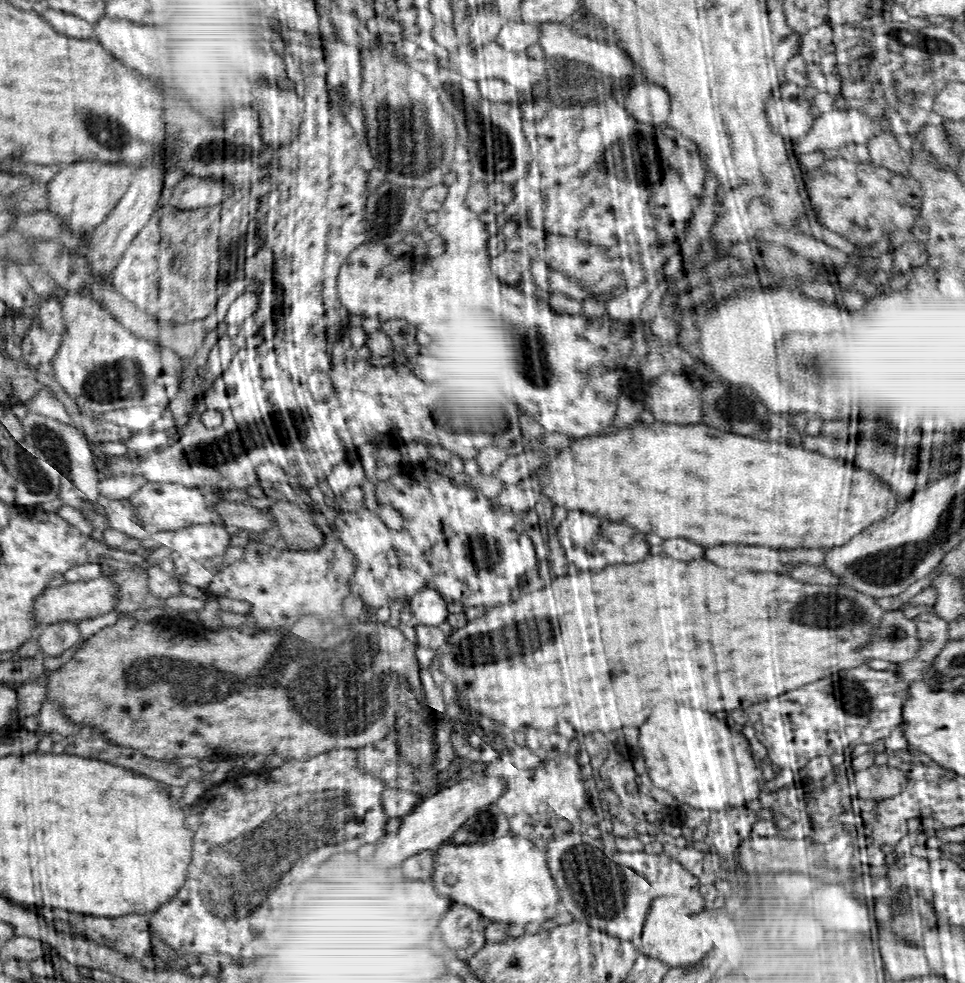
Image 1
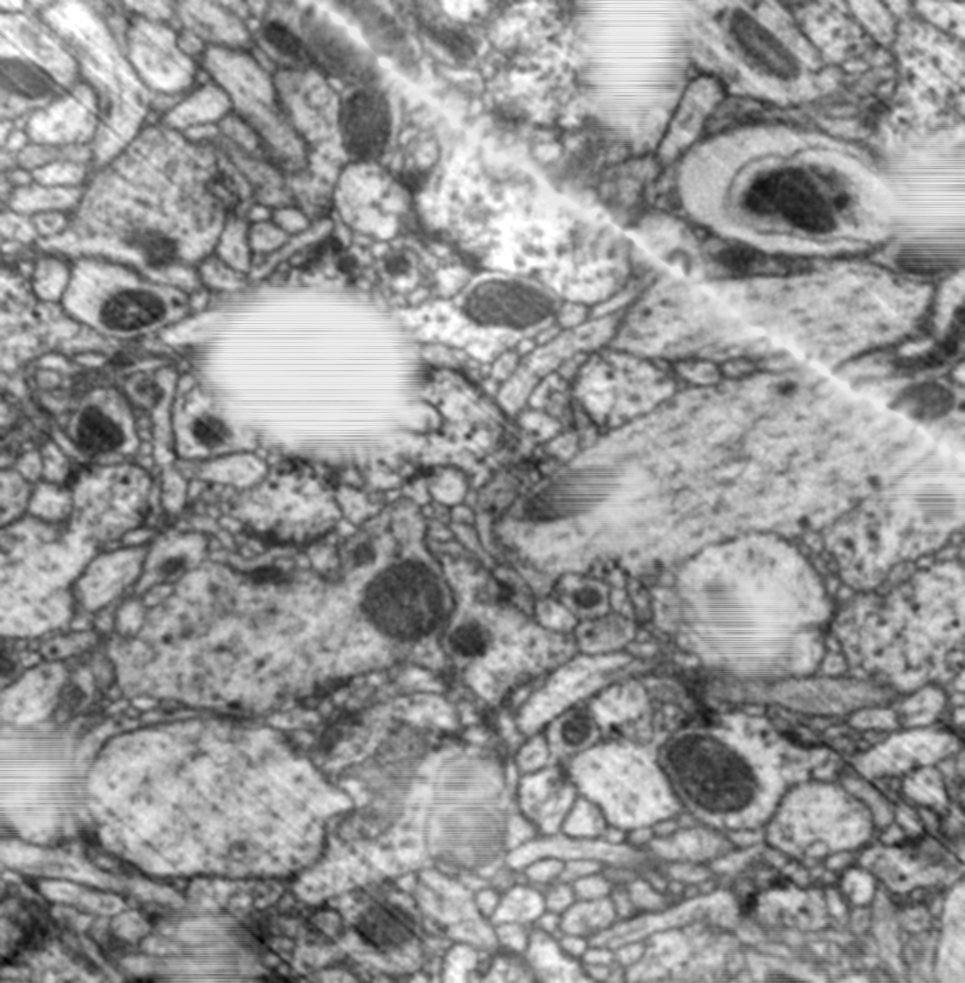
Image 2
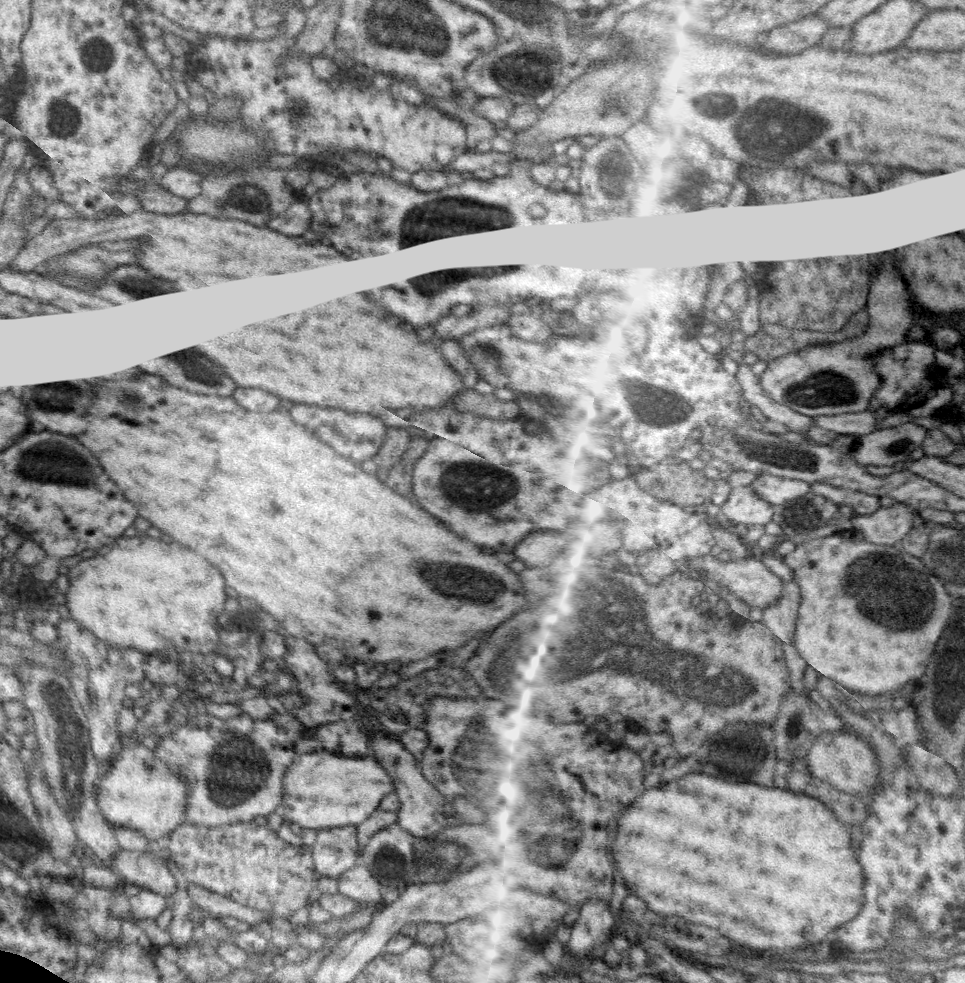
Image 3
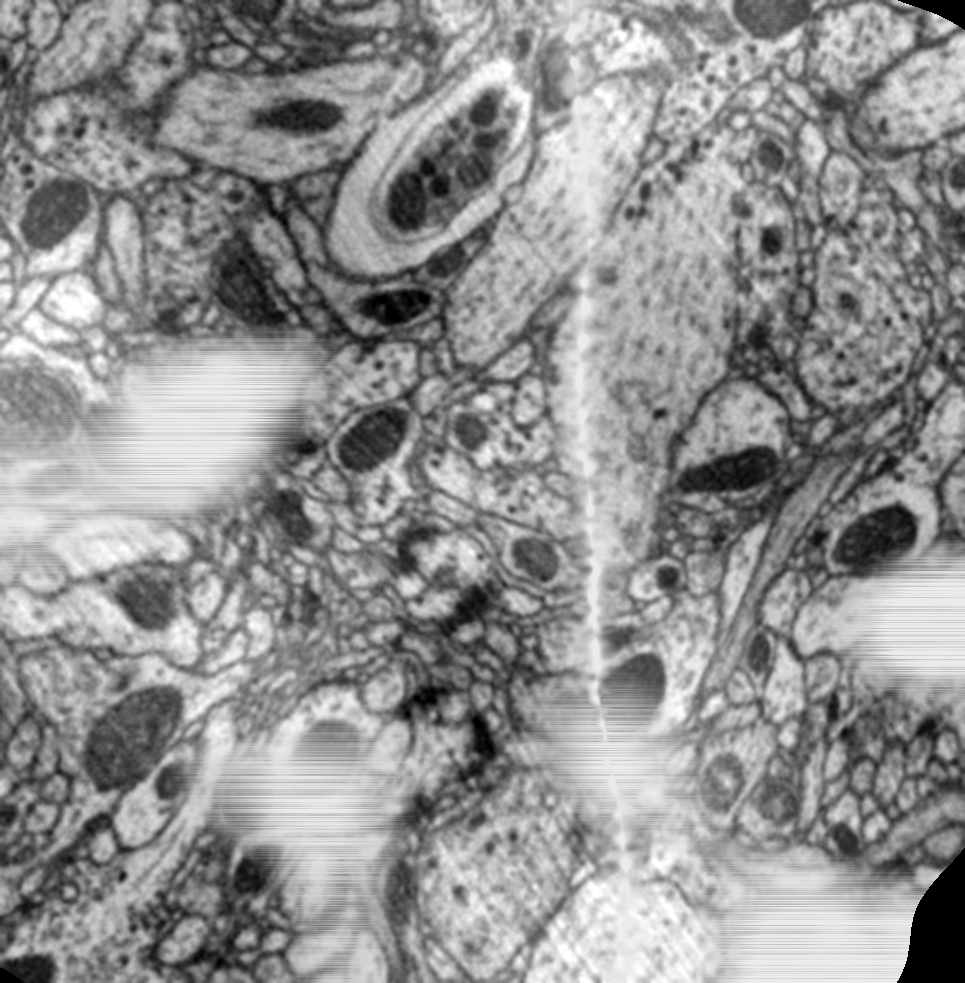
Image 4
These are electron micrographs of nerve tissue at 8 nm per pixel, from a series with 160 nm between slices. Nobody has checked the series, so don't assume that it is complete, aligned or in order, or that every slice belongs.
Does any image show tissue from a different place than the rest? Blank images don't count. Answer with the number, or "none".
none

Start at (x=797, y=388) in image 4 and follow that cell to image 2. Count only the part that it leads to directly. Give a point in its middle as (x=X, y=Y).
(x=806, y=651)

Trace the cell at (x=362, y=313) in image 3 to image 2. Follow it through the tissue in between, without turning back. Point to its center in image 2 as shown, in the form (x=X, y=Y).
(x=843, y=307)

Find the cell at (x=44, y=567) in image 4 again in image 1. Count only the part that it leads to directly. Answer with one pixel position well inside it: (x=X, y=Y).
(x=190, y=193)

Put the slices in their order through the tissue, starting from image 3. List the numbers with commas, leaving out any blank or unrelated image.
3, 1, 2, 4

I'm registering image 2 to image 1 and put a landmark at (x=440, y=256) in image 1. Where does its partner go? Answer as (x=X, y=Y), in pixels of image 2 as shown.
(x=429, y=165)

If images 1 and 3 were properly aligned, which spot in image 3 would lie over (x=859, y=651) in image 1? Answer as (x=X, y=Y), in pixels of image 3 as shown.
(x=55, y=417)

